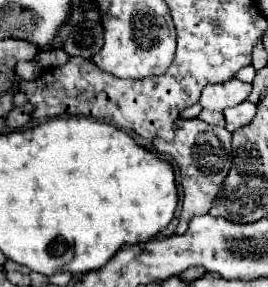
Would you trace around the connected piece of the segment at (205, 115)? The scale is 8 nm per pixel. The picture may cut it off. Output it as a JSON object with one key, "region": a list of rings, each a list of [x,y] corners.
{"region":[[[202,109],[202,113],[198,115],[198,119],[210,123],[210,125],[218,125],[224,127],[224,115],[220,111],[210,111],[210,109]]]}

